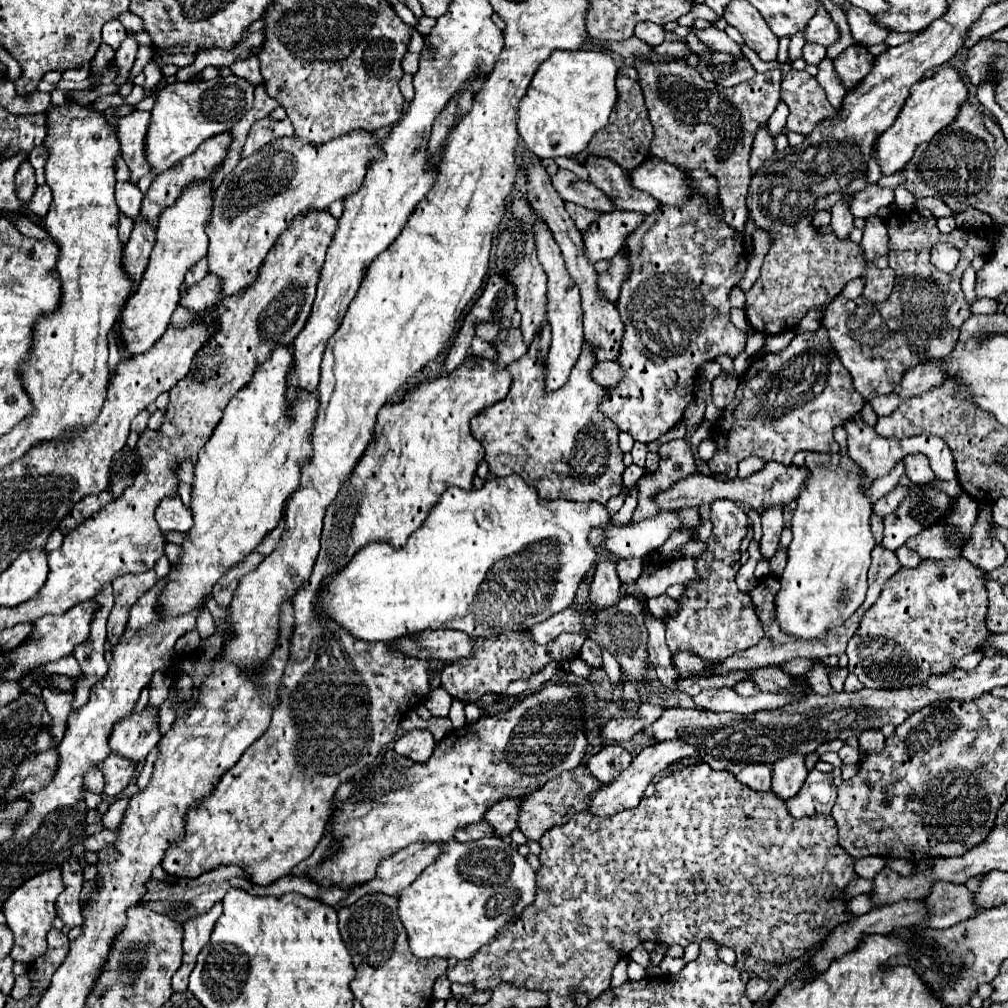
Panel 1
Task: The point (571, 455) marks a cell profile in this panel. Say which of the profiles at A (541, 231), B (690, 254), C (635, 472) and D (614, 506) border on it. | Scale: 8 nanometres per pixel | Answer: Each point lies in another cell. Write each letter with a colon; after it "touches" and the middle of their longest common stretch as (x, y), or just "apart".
A: touches (567, 377)
B: touches (607, 414)
C: touches (621, 475)
D: touches (616, 495)

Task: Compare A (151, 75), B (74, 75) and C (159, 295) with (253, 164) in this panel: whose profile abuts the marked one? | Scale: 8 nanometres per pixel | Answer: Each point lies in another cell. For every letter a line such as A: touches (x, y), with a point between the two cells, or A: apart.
A: apart
B: apart
C: touches (207, 224)

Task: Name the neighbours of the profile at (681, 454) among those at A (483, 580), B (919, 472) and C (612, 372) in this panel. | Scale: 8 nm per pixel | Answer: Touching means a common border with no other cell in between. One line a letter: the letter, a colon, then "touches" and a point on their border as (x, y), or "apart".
A: touches (645, 519)
B: apart
C: apart

